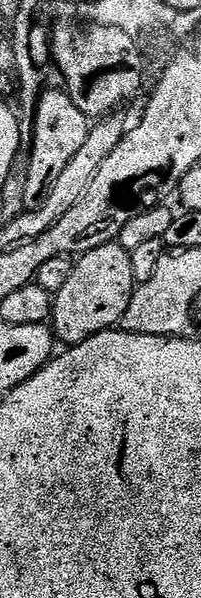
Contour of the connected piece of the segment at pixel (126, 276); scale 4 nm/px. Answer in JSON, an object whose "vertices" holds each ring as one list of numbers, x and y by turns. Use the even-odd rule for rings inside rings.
{"vertices":[[117,241,89,250,75,261,72,276,52,298,52,329,59,343,76,346,105,330,119,325,132,300,136,283,132,276,130,251,119,246]]}

